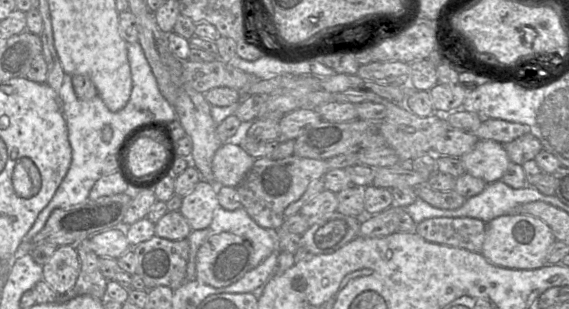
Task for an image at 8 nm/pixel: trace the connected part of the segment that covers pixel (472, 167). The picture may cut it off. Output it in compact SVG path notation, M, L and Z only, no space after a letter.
M479 140L460 159L466 173L486 183L501 180L511 163L504 144L494 140Z

